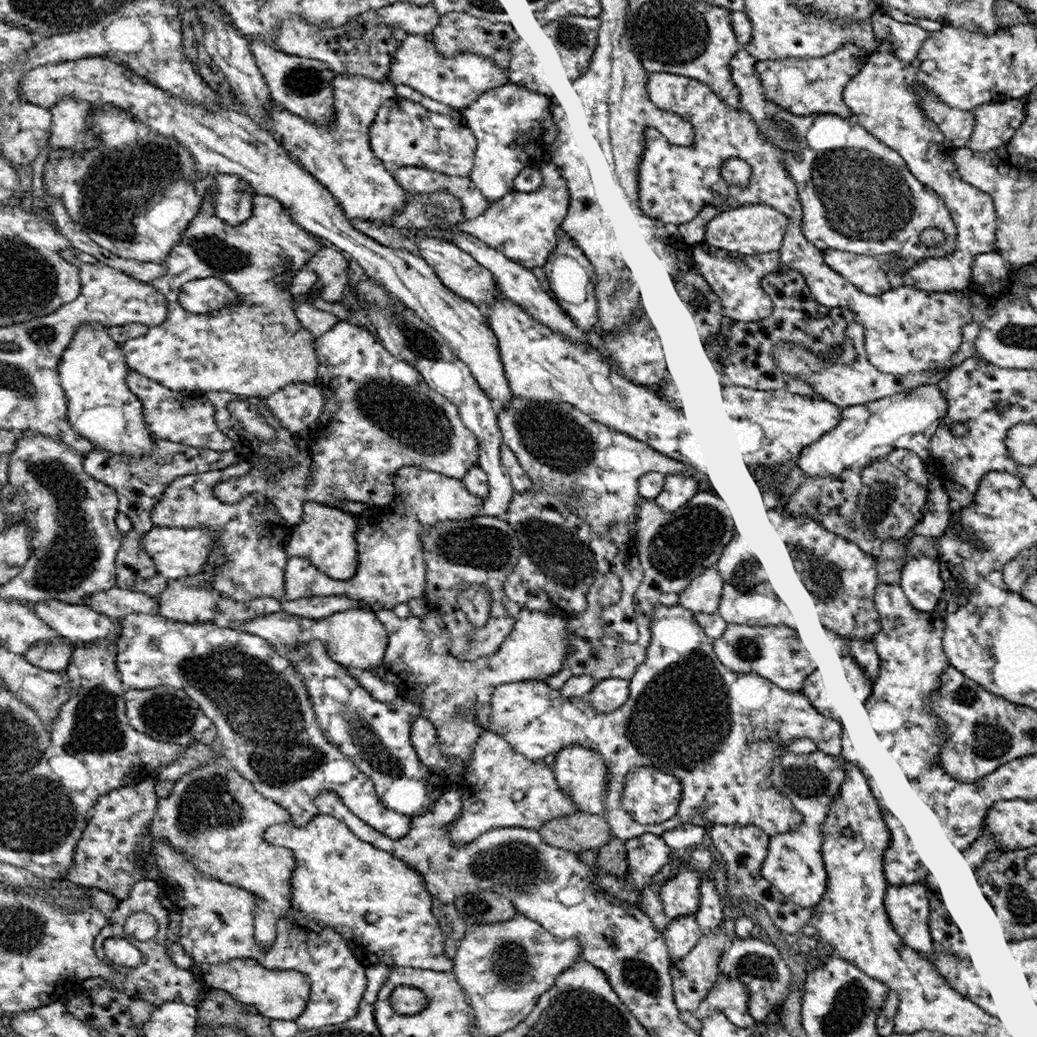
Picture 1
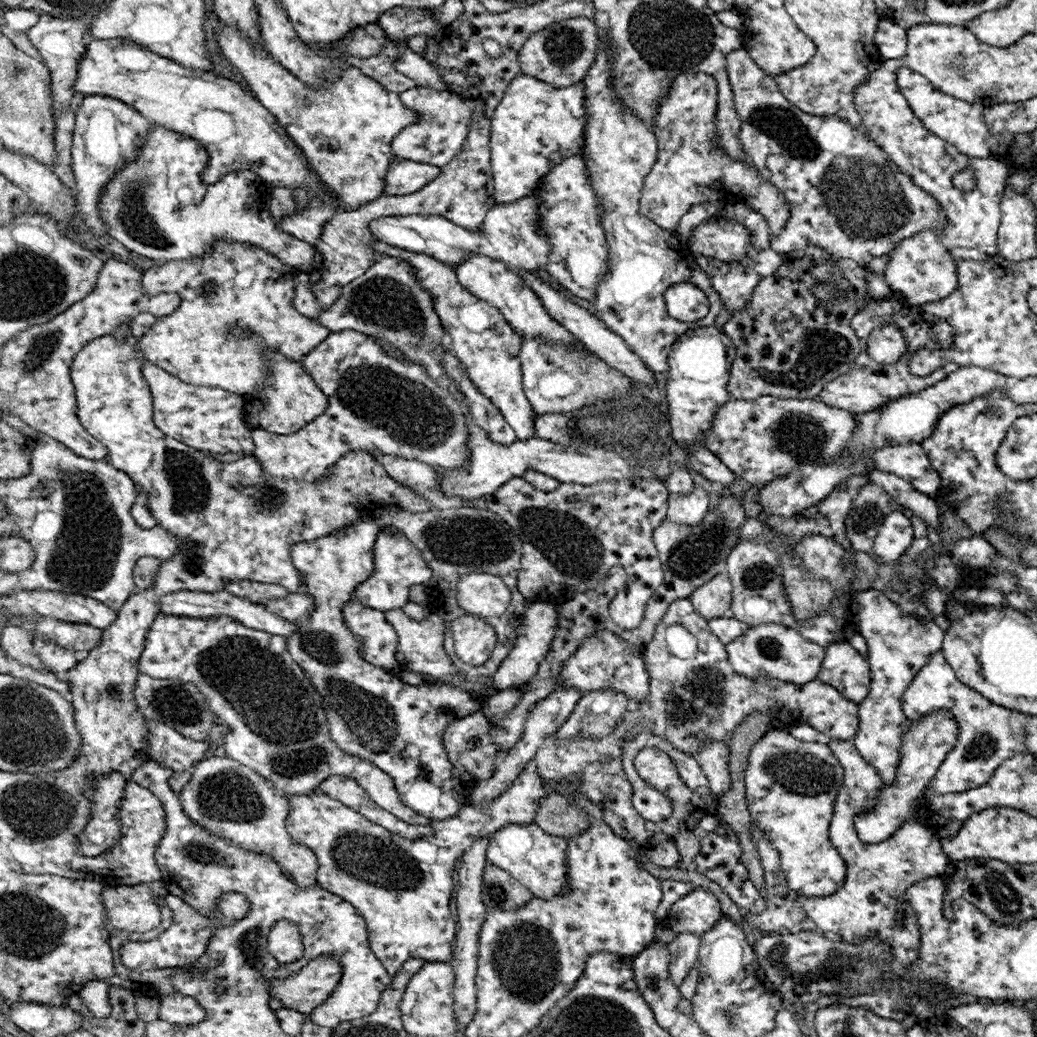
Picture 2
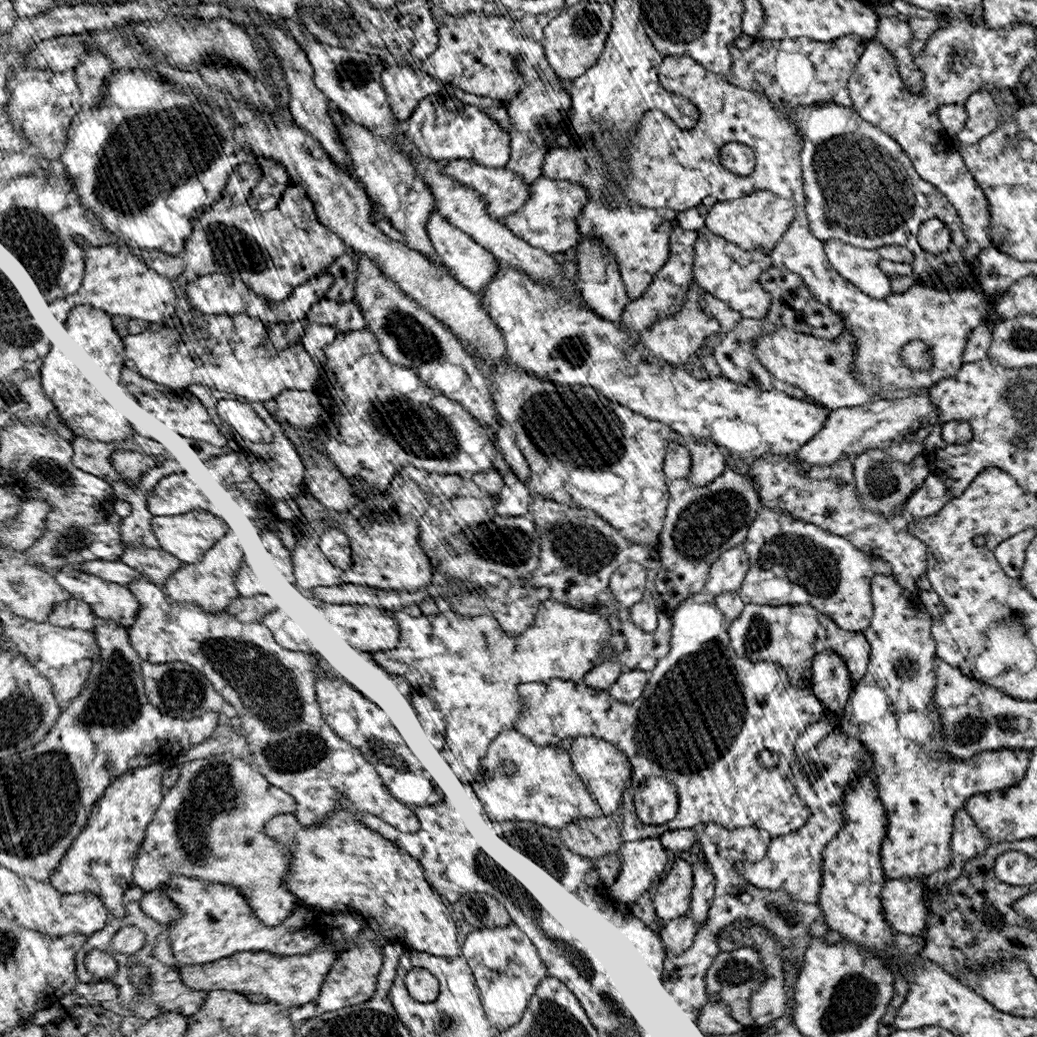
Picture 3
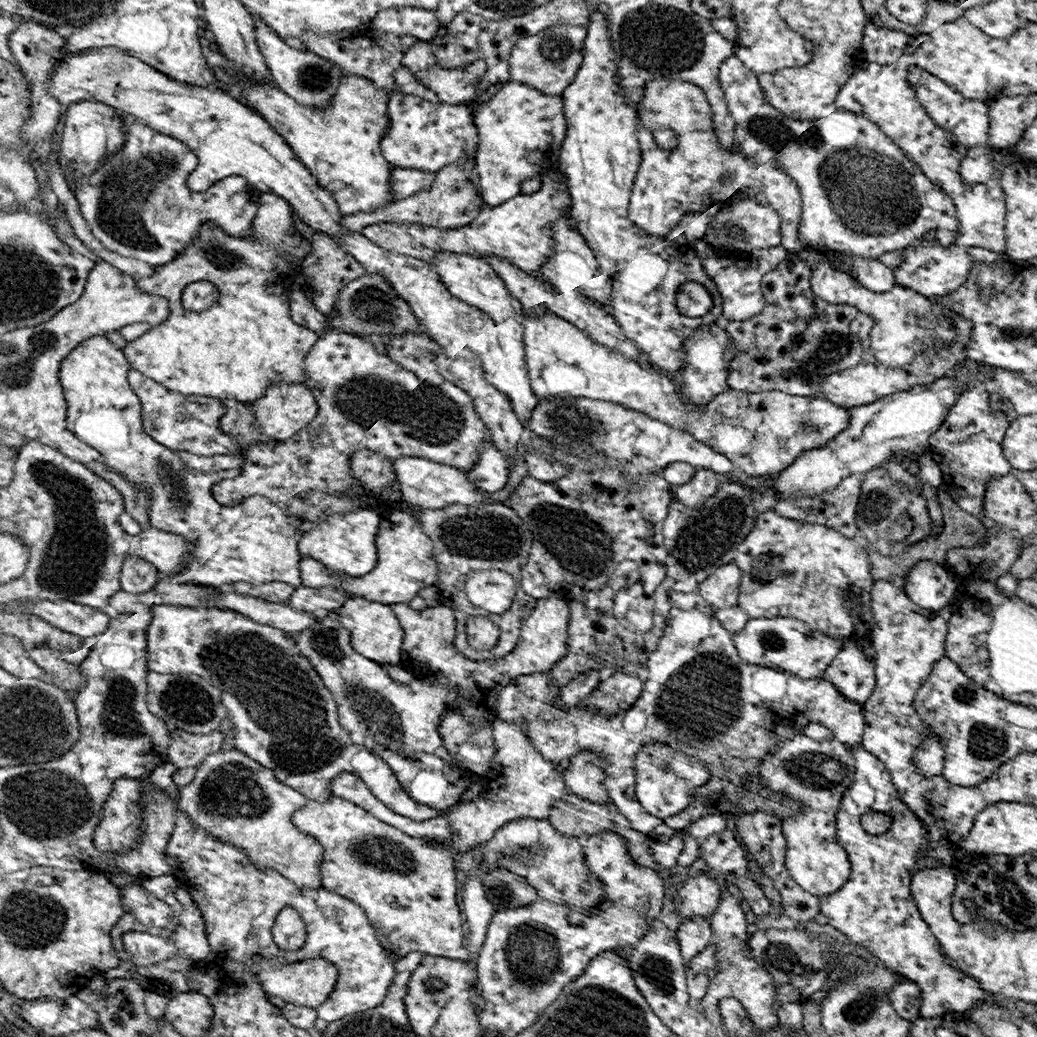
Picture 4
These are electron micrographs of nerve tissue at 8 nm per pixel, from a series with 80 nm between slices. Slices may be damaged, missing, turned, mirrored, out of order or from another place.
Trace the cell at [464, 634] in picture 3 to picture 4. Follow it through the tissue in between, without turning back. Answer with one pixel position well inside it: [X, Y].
[429, 651]

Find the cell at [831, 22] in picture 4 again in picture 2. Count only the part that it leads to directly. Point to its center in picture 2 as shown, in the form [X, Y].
[836, 7]

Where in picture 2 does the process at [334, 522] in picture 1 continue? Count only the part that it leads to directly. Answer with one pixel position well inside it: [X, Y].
[372, 713]

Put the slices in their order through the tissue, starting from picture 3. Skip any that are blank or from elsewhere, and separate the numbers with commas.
3, 1, 4, 2

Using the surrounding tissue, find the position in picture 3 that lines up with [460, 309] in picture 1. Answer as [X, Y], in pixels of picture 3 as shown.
[476, 307]

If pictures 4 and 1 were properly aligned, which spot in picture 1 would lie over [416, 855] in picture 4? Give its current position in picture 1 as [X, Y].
[395, 868]

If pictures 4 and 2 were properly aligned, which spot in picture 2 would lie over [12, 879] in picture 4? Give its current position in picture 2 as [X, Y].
[4, 885]

